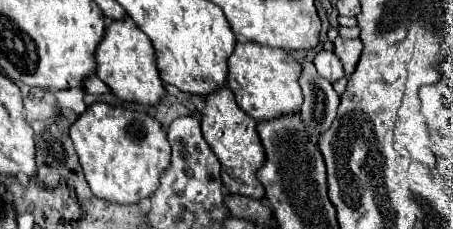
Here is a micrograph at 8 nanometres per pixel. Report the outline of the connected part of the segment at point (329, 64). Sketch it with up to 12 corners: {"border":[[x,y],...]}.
{"border":[[318,51],[314,65],[328,81],[344,77],[334,51]]}

